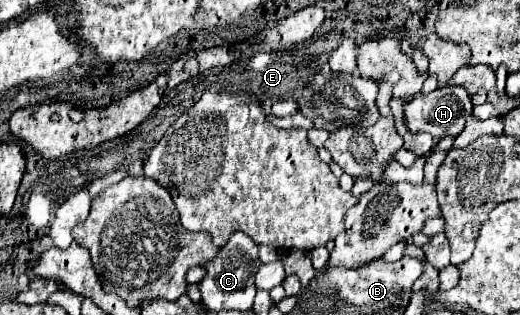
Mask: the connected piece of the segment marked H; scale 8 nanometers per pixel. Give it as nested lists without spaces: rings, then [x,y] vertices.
[[[461,85],[435,89],[429,95],[417,95],[415,99],[407,101],[403,109],[405,109],[405,121],[409,125],[409,131],[413,131],[413,133],[425,131],[425,133],[431,133],[435,139],[459,137],[463,133],[467,121],[473,117],[471,97],[465,91],[465,87],[461,87]]]

